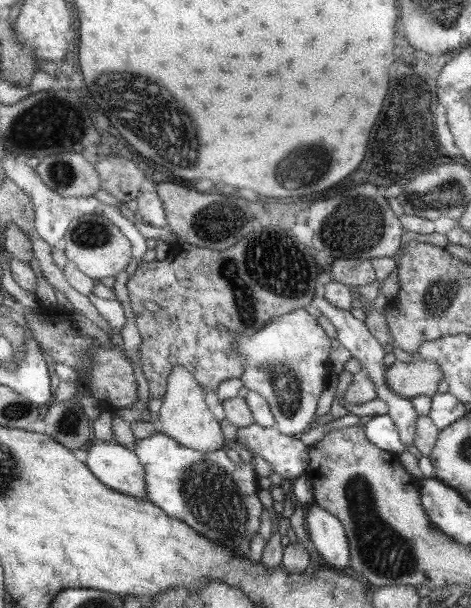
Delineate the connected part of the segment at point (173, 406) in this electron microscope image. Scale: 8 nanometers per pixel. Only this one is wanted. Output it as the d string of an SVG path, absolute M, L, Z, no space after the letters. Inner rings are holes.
M178 365L170 371L168 386L162 400L158 414L159 432L172 437L180 445L196 451L210 453L210 451L216 451L224 445L220 423L208 411L202 387L186 367Z

